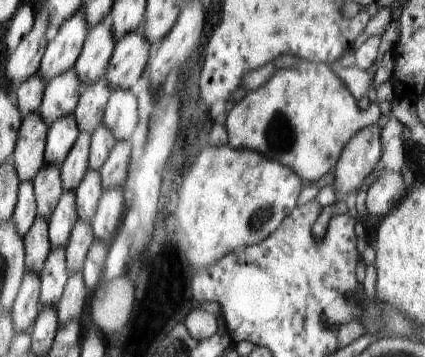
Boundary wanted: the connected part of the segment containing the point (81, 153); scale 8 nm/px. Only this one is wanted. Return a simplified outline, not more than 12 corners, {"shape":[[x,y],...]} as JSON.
{"shape":[[81,131],[62,177],[65,192],[77,192],[90,169],[92,134]]}

